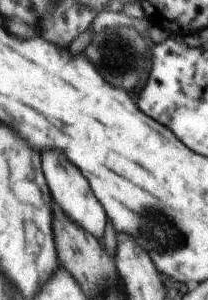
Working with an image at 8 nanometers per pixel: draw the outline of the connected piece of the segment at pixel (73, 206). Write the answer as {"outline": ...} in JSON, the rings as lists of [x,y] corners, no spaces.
{"outline":[[[56,149],[44,151],[44,177],[48,177],[48,189],[52,189],[52,199],[58,203],[58,207],[64,209],[64,213],[68,213],[68,217],[76,222],[76,225],[84,225],[88,233],[92,233],[94,237],[100,237],[106,223],[104,209],[92,195],[82,173],[62,155],[62,151],[56,151]]]}

